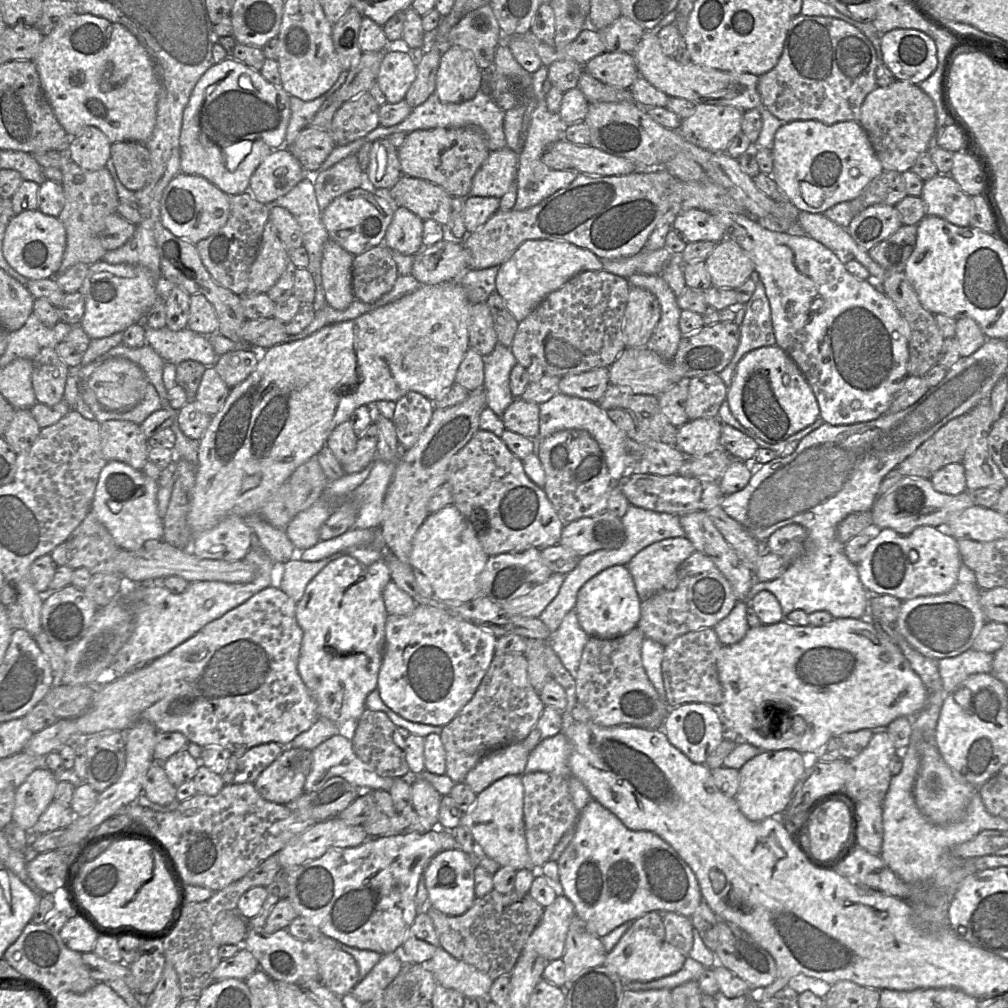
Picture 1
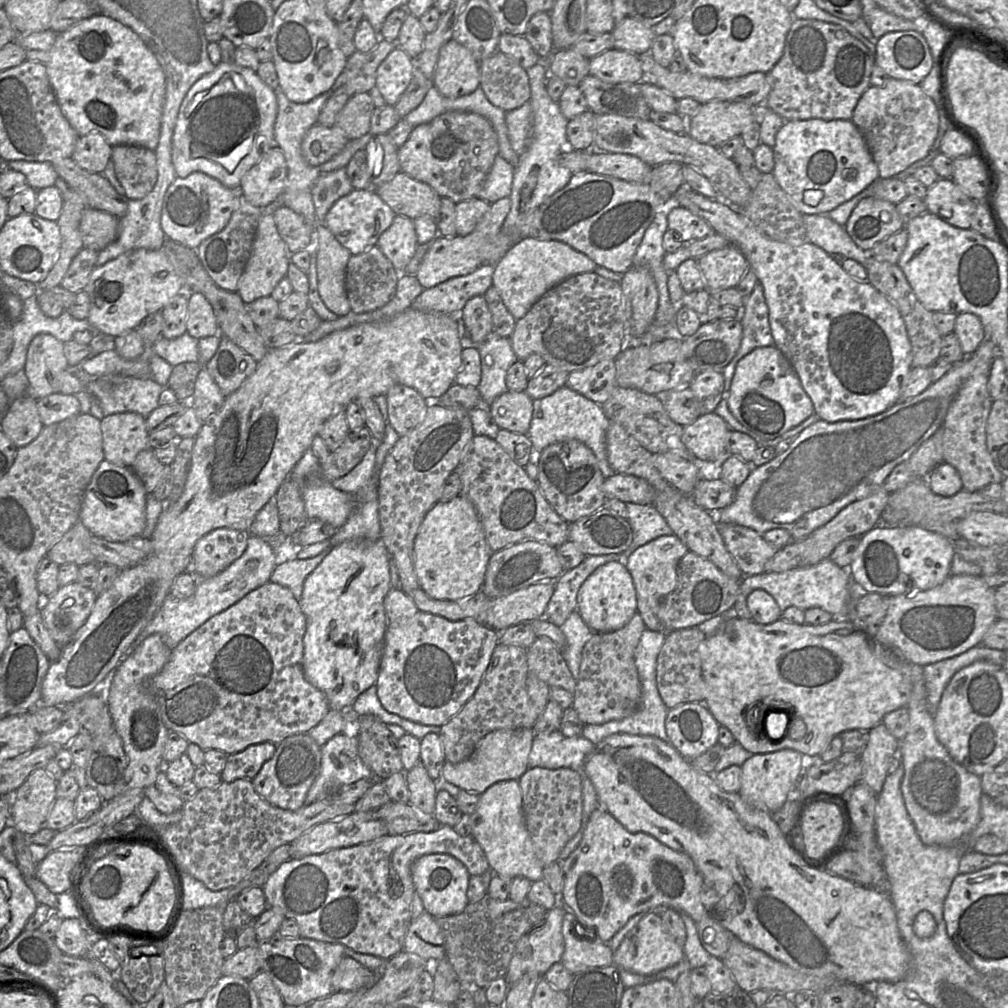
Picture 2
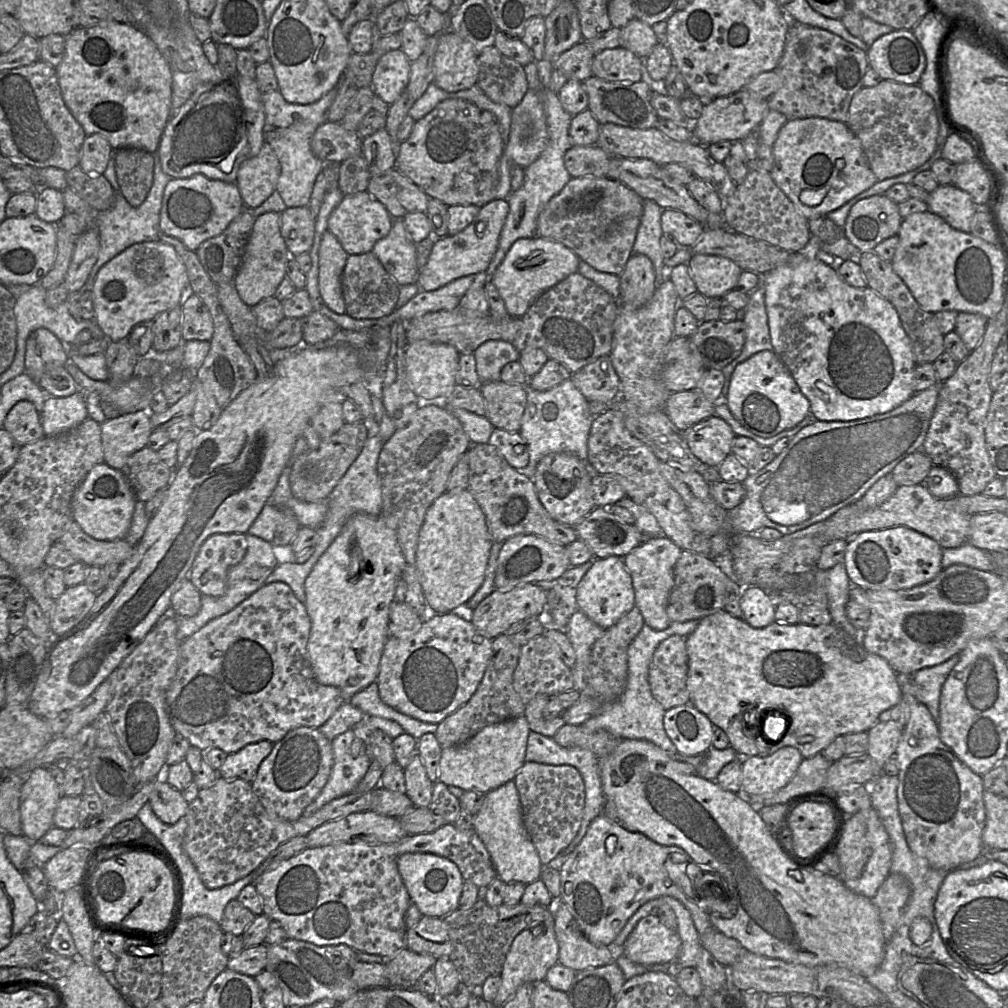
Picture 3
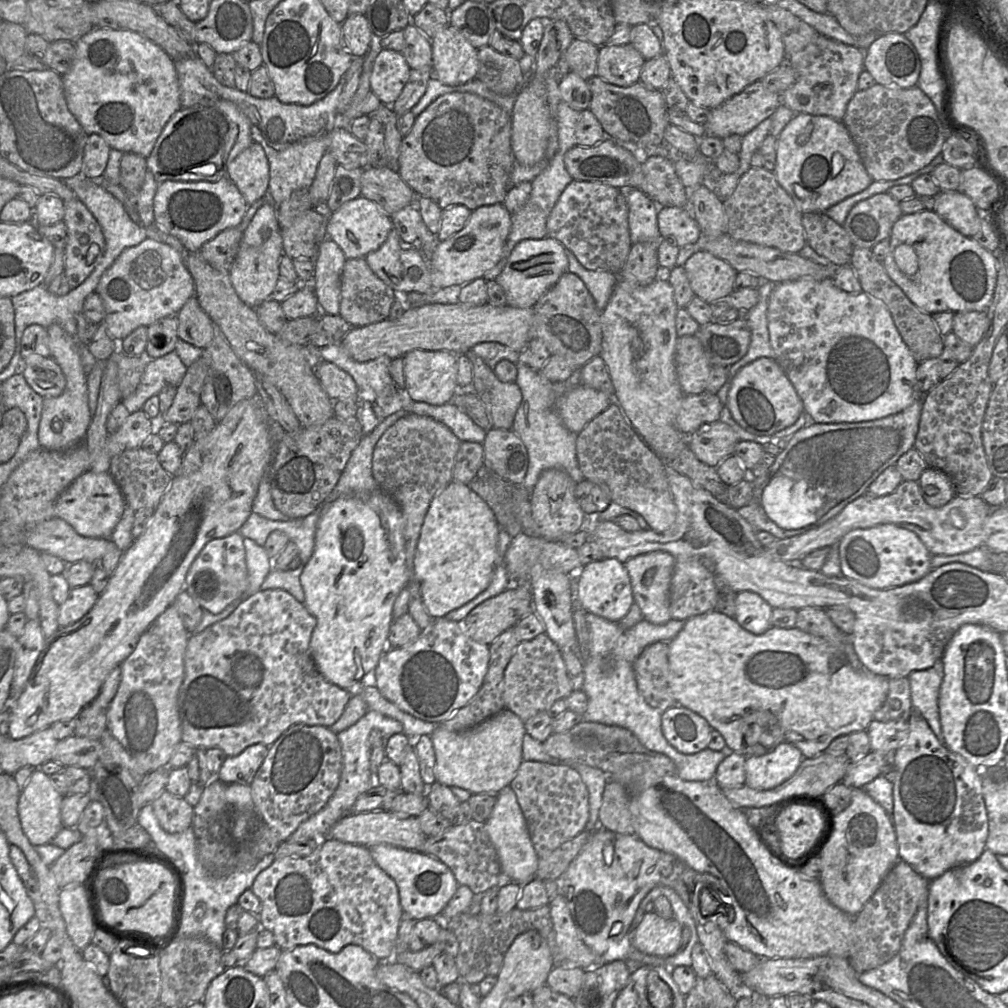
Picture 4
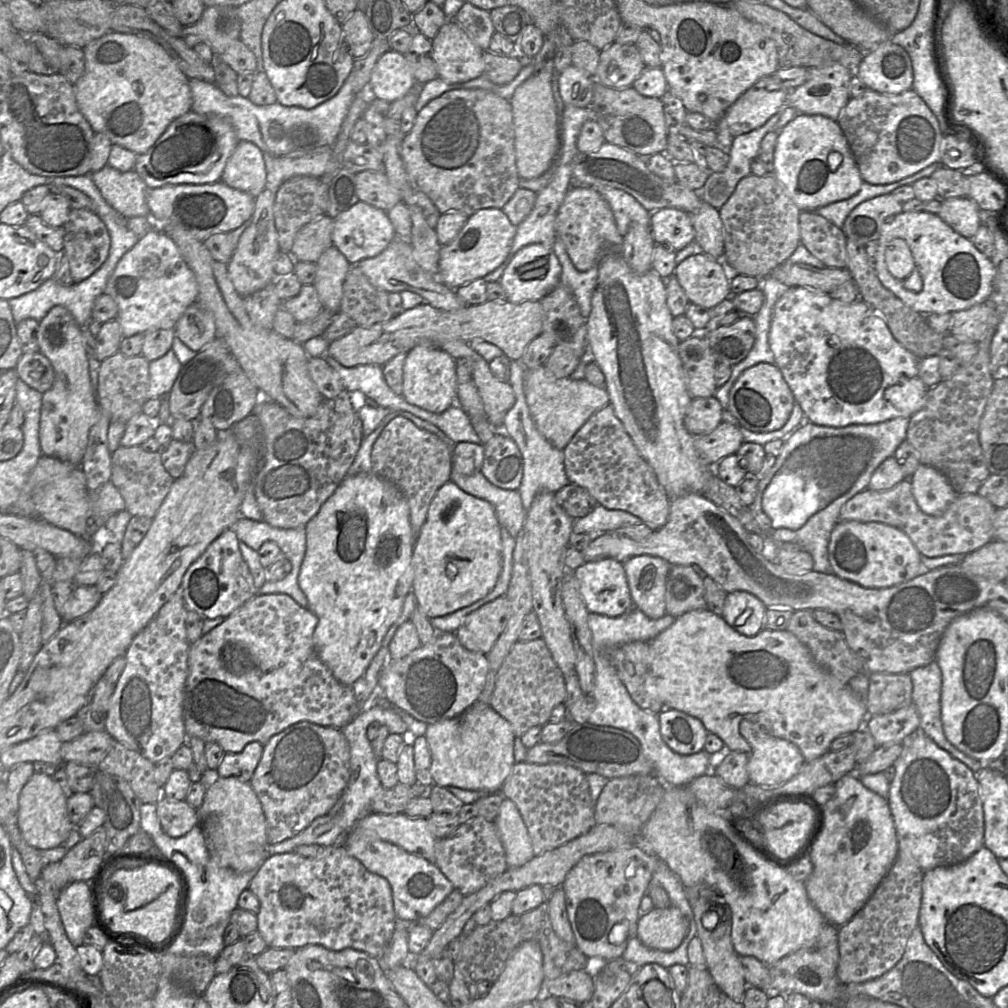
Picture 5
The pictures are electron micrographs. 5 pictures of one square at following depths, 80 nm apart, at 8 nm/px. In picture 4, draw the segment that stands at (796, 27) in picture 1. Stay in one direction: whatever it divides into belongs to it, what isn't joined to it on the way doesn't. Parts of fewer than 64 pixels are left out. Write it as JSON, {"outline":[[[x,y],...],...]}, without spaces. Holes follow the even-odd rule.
{"outline":[[[820,35],[814,42],[807,45],[801,52],[793,55],[791,57],[790,63],[783,63],[783,64],[790,65],[796,71],[797,80],[791,87],[789,87],[788,89],[780,93],[781,104],[787,106],[791,110],[793,110],[795,113],[807,113],[810,115],[827,115],[827,116],[833,117],[834,119],[842,121],[845,115],[847,104],[849,100],[852,98],[852,96],[855,94],[855,92],[857,91],[858,78],[860,74],[864,71],[864,58],[865,58],[866,53],[867,53],[866,50],[860,50],[856,47],[848,46],[840,42],[837,42],[835,40],[832,40],[830,38],[827,38],[823,35]]]}

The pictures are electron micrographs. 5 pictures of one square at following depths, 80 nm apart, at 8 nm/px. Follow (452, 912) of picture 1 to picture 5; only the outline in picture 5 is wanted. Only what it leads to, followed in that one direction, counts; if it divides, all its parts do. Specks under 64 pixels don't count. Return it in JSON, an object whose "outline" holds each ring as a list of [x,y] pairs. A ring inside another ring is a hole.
{"outline":[[[353,829],[342,844],[371,873],[387,879],[391,886],[395,914],[400,921],[417,921],[430,914],[453,890],[453,884],[433,863],[386,842],[368,830]]]}

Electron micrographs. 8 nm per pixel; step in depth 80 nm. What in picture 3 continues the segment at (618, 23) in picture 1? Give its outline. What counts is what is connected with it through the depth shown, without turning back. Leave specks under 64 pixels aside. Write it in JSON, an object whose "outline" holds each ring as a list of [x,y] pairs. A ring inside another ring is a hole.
{"outline":[[[638,19],[631,20],[620,30],[620,47],[641,59],[646,59],[659,43],[652,27]]]}

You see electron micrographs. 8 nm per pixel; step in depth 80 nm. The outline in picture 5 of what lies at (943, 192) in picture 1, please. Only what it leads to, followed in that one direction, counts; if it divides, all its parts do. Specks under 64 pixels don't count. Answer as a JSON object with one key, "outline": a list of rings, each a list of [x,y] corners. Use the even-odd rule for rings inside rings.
{"outline":[[[970,197],[942,200],[938,216],[954,231],[970,239],[981,225],[979,206]]]}

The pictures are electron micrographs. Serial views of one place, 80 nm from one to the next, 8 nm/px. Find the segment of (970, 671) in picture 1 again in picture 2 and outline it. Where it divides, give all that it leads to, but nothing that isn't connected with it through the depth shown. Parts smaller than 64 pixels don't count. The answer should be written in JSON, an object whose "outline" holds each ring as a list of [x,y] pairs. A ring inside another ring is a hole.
{"outline":[[[977,645],[952,658],[924,666],[923,675],[927,703],[929,705],[929,711],[933,716],[938,708],[943,691],[953,675],[976,661],[987,661],[995,665],[1003,666],[1006,661],[1005,651]]]}

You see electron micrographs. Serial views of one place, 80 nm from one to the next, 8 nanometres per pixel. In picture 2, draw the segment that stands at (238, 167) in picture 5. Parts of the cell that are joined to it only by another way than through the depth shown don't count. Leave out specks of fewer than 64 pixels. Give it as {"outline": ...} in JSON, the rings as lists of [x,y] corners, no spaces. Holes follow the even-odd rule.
{"outline":[[[271,148],[242,177],[240,194],[252,205],[263,208],[284,193],[287,172],[283,151]]]}

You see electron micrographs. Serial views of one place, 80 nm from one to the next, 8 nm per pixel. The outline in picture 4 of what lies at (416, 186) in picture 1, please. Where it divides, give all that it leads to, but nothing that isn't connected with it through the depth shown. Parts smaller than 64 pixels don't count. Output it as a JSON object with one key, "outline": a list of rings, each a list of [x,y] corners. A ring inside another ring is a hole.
{"outline":[[[390,167],[365,168],[361,177],[361,196],[375,202],[387,215],[415,204],[415,192]]]}

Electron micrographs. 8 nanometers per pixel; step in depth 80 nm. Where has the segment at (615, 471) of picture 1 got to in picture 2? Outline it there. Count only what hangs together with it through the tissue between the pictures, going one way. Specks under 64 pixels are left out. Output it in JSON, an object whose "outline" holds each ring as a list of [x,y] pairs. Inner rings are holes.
{"outline":[[[563,386],[551,395],[533,400],[533,414],[527,436],[531,440],[535,455],[555,443],[572,439],[583,442],[595,454],[603,477],[608,478],[615,474],[607,461],[606,432],[609,424],[610,420],[601,405]]]}

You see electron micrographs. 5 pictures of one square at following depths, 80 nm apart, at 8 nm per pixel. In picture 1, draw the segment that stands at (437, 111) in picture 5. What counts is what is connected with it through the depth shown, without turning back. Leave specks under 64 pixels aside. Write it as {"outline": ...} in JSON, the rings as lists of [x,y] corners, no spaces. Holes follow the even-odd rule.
{"outline":[[[440,127],[407,133],[398,148],[398,159],[403,175],[436,184],[452,197],[467,197],[474,175],[487,160],[489,153],[486,137],[480,129]]]}

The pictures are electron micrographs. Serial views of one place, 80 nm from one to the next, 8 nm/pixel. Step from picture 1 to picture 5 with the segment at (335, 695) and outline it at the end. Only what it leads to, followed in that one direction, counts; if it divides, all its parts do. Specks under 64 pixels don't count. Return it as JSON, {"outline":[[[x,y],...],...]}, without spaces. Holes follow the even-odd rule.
{"outline":[[[374,473],[348,475],[343,479],[335,492],[322,504],[317,514],[305,525],[305,531],[306,552],[298,576],[298,584],[308,600],[308,609],[318,618],[318,623],[313,633],[315,650],[320,660],[340,683],[353,686],[356,680],[363,676],[372,659],[377,654],[385,634],[399,617],[406,596],[413,589],[414,570],[412,555],[416,537],[414,537],[411,528],[409,506],[397,487]]]}

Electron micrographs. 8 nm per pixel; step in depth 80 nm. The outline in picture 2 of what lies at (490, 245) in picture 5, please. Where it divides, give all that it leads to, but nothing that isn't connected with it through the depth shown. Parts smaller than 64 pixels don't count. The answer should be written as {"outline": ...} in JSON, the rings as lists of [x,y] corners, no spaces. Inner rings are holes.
{"outline":[[[510,197],[501,198],[490,205],[470,234],[453,237],[437,236],[415,274],[421,286],[424,289],[432,288],[451,278],[467,275],[486,263],[486,253],[500,231],[510,208]]]}

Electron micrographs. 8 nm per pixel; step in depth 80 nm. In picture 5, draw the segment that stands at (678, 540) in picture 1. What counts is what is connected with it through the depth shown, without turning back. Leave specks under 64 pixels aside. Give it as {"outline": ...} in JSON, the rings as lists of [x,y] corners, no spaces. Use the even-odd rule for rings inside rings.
{"outline":[[[650,555],[632,556],[622,564],[633,605],[651,619],[664,616],[665,583],[671,565]]]}

